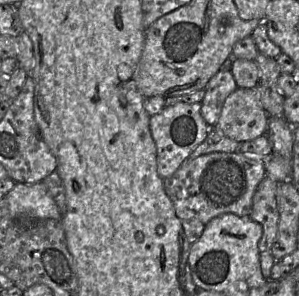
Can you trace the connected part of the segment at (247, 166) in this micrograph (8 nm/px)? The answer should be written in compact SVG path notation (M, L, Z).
M214 152L188 158L171 176L164 179L164 189L192 245L201 237L207 223L216 216L231 213L249 217L254 193L265 176L266 158L241 152Z

